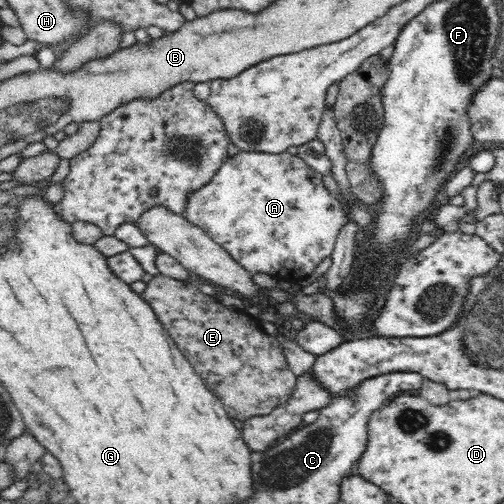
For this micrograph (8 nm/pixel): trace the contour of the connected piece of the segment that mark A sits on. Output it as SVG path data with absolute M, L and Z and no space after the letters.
M239 152L234 158L228 158L205 187L189 194L184 215L186 221L222 245L250 276L266 273L290 282L309 276L324 258L328 258L337 243L338 233L350 224L348 213L328 190L323 176L298 155L291 156L288 152L278 155Z

